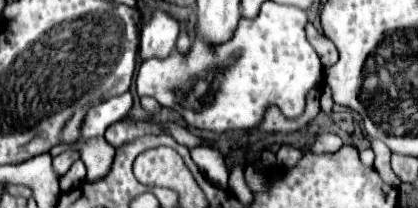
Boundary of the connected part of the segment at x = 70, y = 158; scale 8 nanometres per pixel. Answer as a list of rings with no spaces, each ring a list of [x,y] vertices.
[[[72,147],[72,149],[66,149],[64,153],[60,153],[58,157],[54,157],[54,169],[56,169],[56,173],[58,175],[64,175],[70,167],[72,167],[72,163],[76,161],[76,159],[80,159],[80,153]]]

